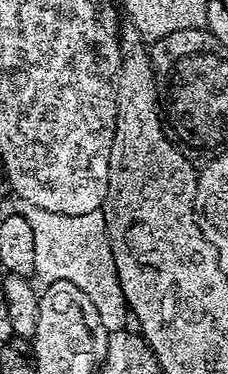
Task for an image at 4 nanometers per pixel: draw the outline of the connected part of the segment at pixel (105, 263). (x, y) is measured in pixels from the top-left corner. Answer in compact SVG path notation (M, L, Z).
M98 209L79 216L39 211L36 217L36 227L40 234L34 245L35 278L46 285L54 281L68 281L78 286L78 289L82 289L90 297L109 334L125 330L130 321L130 312L125 294L122 293L121 282L118 281L103 210Z

